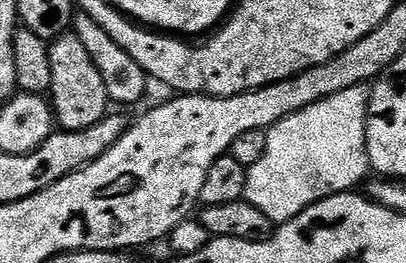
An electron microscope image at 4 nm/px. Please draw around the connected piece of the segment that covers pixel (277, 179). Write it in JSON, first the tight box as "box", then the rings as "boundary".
{"box":[244,86,370,225],"boundary":[[[368,86],[343,89],[343,93],[335,93],[335,97],[327,97],[315,105],[307,105],[299,113],[279,121],[267,131],[267,149],[255,165],[247,170],[247,185],[244,200],[255,209],[267,213],[267,217],[275,225],[280,225],[299,217],[303,209],[315,205],[332,195],[344,195],[352,192],[361,182],[366,182],[365,174],[370,174],[369,154],[367,153],[367,117],[369,116]]]}

